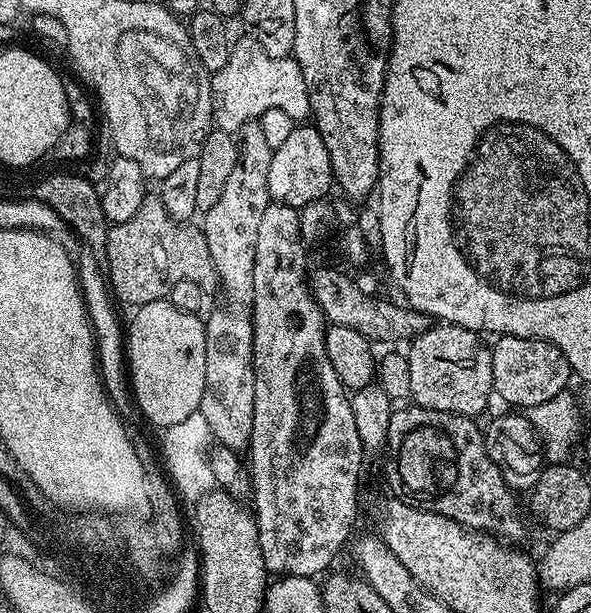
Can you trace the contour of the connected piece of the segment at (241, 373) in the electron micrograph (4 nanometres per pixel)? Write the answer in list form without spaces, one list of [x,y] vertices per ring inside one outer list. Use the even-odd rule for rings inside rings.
[[[249,119],[247,123],[242,123],[238,131],[233,132],[234,140],[238,146],[238,156],[236,157],[236,166],[232,169],[232,174],[228,176],[228,181],[224,185],[224,193],[220,193],[220,201],[216,201],[216,205],[212,205],[212,209],[208,209],[204,213],[206,219],[200,223],[201,231],[205,241],[208,243],[208,250],[211,254],[212,263],[215,266],[220,284],[220,292],[222,291],[222,304],[211,313],[205,316],[206,324],[206,360],[204,361],[204,397],[200,401],[198,410],[200,414],[208,421],[208,425],[214,433],[215,440],[223,448],[242,453],[250,446],[250,438],[252,437],[252,417],[254,416],[254,402],[256,401],[256,377],[254,376],[254,290],[252,289],[252,265],[256,261],[256,235],[260,229],[260,220],[264,217],[264,209],[268,209],[268,205],[272,201],[268,193],[268,169],[272,166],[272,157],[274,156],[274,148],[268,145],[268,140],[264,138],[264,132],[260,130],[260,125],[256,119]]]

